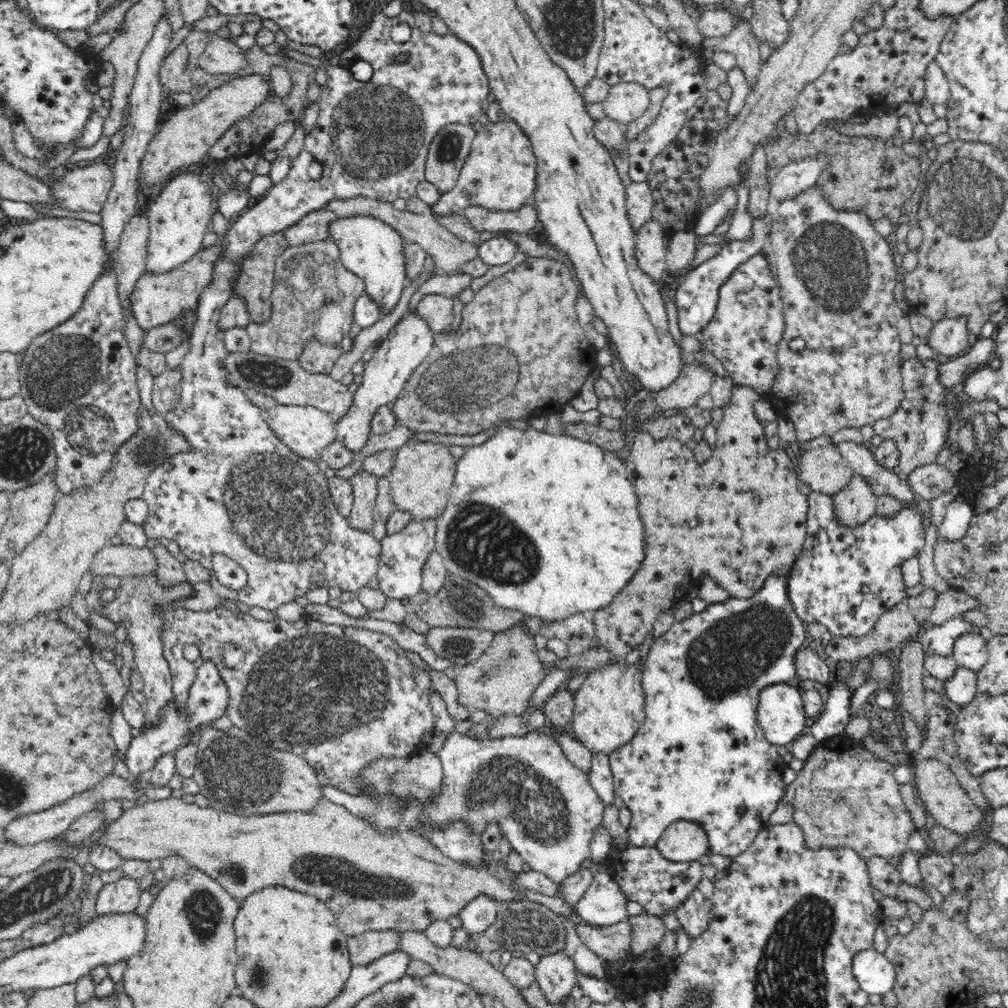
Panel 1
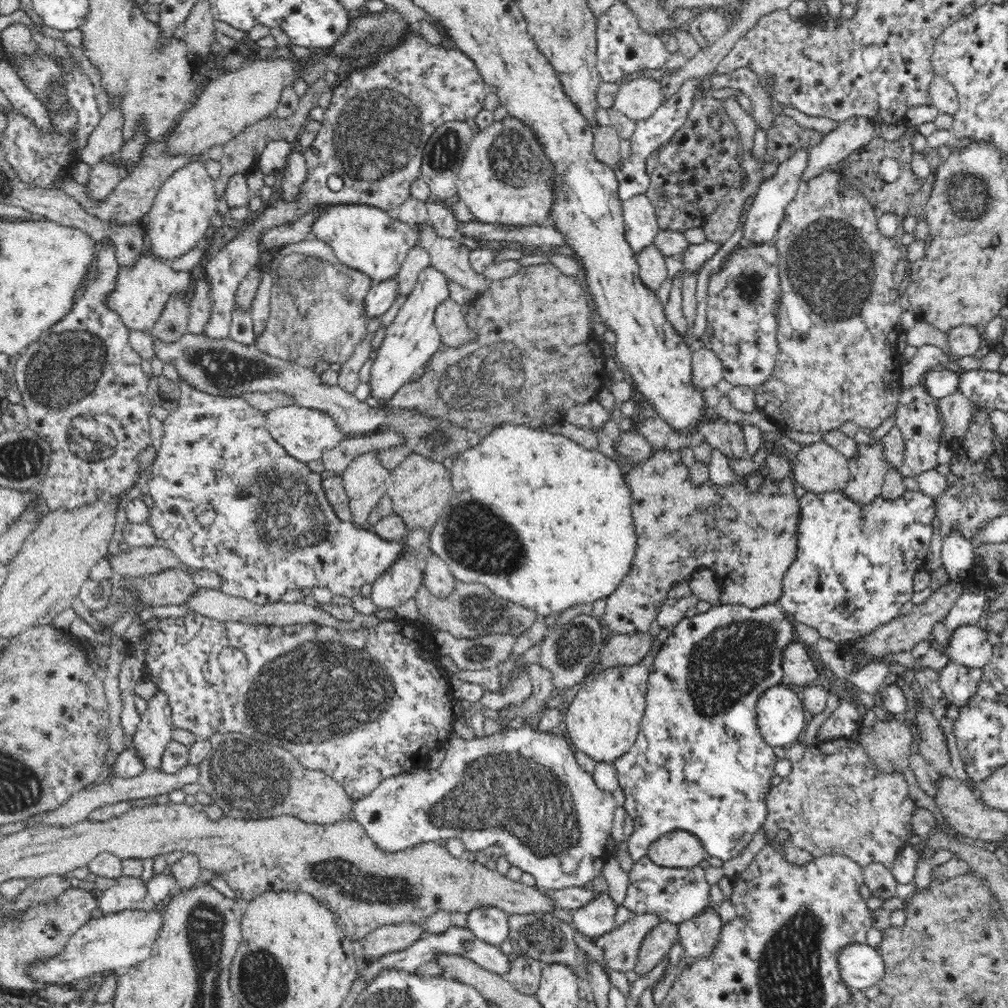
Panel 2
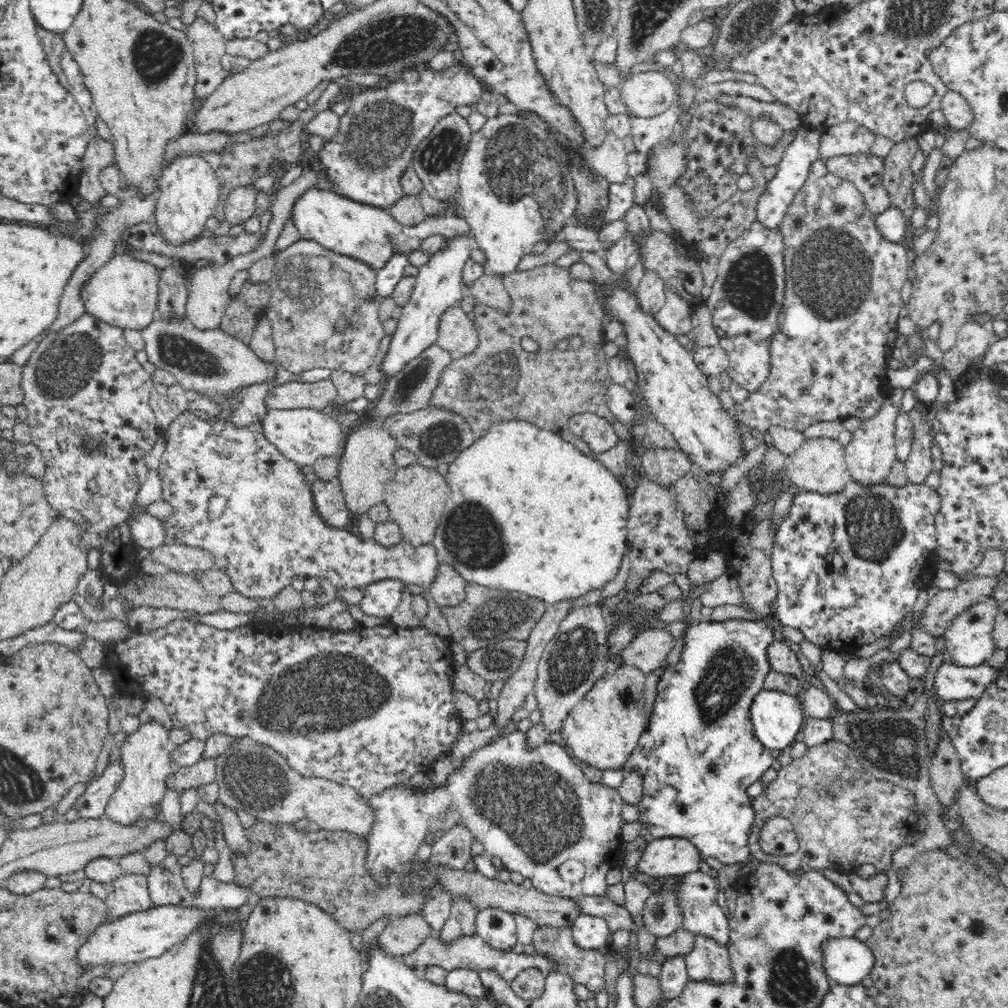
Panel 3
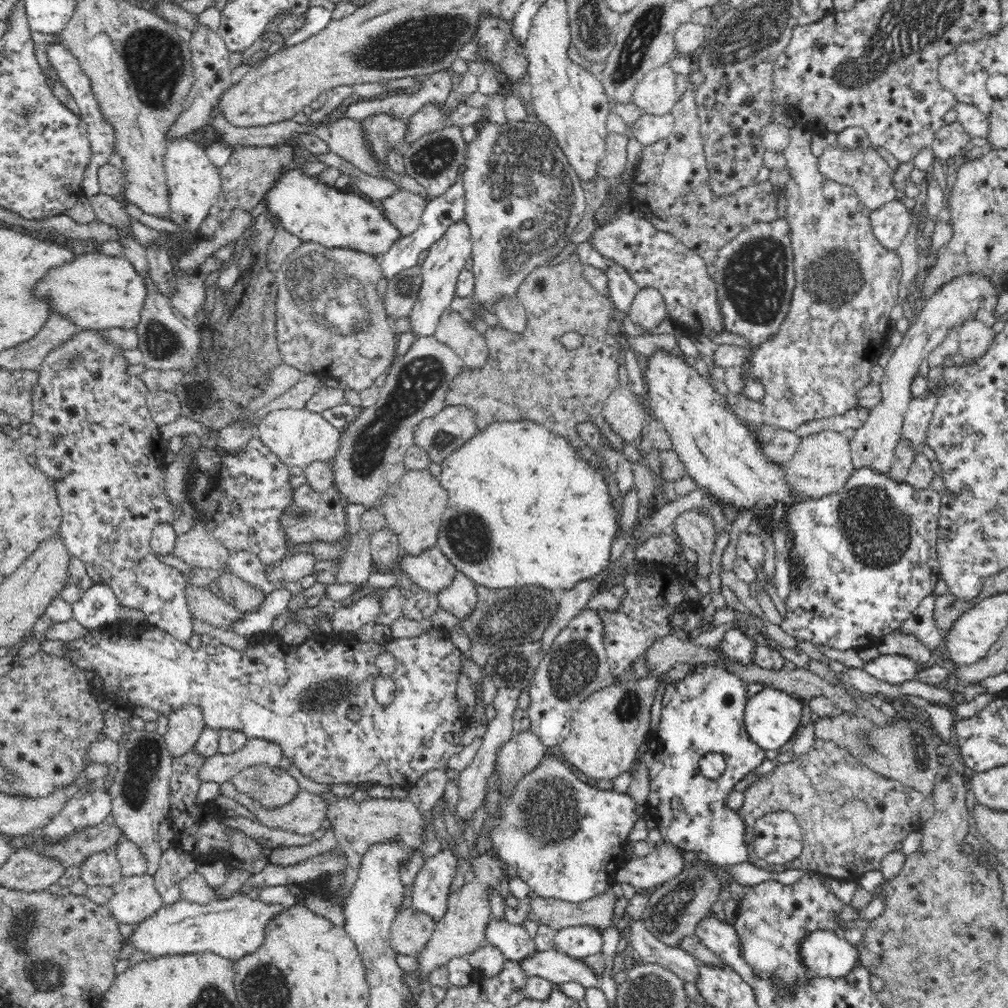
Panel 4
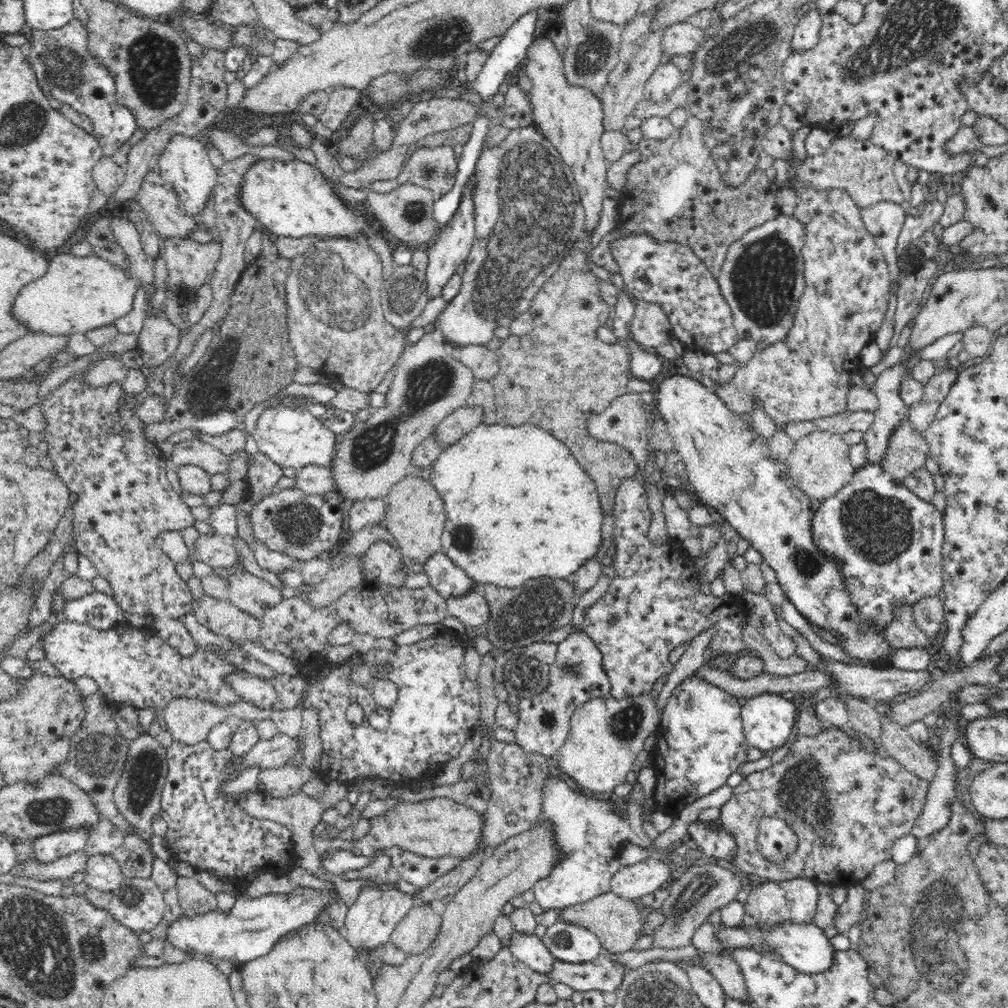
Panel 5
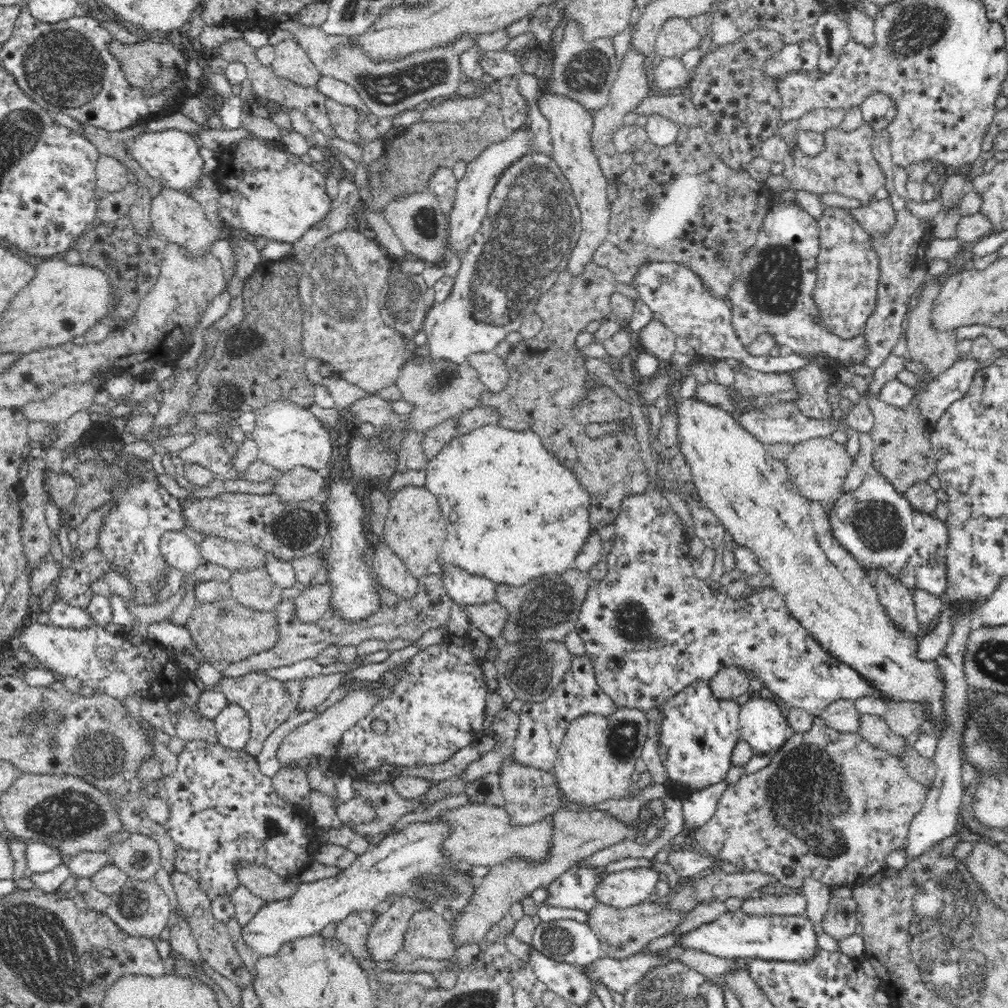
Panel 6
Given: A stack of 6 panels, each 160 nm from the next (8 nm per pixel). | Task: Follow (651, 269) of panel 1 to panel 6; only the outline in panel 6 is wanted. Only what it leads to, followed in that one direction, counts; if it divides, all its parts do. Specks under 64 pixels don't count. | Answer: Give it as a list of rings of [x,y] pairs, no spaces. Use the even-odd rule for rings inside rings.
[[[659,320],[651,322],[635,335],[638,349],[650,352],[650,354],[670,361],[676,348],[674,348],[675,334]]]

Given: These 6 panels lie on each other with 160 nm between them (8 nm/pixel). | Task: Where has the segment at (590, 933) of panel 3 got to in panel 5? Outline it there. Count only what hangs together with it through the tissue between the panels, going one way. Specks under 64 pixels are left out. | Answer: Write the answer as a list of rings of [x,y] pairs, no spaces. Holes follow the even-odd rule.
[[[562,920],[550,925],[541,941],[555,960],[562,962],[585,963],[604,952],[600,939],[593,932]]]

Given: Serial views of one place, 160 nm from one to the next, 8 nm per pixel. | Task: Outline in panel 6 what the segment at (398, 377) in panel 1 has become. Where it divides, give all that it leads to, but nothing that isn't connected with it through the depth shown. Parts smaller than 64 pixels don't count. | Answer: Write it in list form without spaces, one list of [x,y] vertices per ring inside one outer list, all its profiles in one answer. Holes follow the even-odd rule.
[[[529,124],[510,132],[504,141],[492,143],[476,159],[467,164],[464,177],[458,182],[454,206],[449,215],[450,248],[454,256],[461,256],[472,244],[487,213],[488,203],[504,171],[518,160],[536,154],[536,140]]]

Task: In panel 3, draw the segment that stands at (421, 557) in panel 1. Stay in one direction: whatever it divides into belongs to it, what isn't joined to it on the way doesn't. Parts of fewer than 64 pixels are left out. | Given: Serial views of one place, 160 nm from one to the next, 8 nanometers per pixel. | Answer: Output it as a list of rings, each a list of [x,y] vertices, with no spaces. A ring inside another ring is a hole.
[[[396,579],[373,582],[362,589],[364,597],[358,605],[366,616],[390,618],[401,602],[406,584]]]

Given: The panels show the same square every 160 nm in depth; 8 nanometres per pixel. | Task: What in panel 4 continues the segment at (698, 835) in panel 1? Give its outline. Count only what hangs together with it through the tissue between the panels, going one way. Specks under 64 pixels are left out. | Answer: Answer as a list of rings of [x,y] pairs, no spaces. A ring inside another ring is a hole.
[[[664,841],[642,857],[624,861],[617,870],[617,887],[626,884],[650,893],[684,871],[682,849]]]

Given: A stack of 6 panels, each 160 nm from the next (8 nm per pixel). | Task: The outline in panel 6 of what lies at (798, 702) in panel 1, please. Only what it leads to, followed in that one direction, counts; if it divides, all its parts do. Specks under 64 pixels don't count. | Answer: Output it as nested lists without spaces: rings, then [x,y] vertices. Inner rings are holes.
[[[761,697],[741,706],[739,723],[740,738],[761,755],[780,749],[791,733],[778,705]]]

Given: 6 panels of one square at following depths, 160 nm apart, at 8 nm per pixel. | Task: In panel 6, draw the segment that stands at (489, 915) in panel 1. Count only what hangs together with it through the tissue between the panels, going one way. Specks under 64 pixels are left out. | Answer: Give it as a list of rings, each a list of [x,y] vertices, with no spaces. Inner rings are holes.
[[[534,950],[530,954],[529,965],[548,989],[570,1004],[587,1005],[594,995],[593,981],[580,967],[552,960]]]

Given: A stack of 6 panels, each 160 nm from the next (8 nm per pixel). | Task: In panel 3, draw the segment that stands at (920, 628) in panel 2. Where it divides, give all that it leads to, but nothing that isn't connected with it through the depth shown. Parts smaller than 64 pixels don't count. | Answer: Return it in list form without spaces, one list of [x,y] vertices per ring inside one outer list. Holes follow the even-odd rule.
[[[1005,571],[997,575],[992,576],[974,576],[970,578],[970,581],[960,582],[960,584],[953,589],[940,589],[934,584],[928,586],[928,606],[926,606],[926,612],[922,614],[922,620],[920,620],[920,626],[924,631],[934,636],[941,636],[945,634],[945,631],[951,626],[954,618],[965,612],[968,608],[976,605],[982,598],[993,596],[996,585],[1000,582],[1000,579],[1006,577]]]

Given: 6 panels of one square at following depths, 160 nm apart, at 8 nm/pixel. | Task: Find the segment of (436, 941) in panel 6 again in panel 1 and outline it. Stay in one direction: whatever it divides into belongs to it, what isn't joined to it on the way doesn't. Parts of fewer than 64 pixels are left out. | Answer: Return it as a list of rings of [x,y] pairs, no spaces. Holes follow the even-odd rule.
[[[390,930],[366,931],[361,935],[347,937],[347,947],[356,963],[366,965],[385,954],[399,950],[402,932]]]

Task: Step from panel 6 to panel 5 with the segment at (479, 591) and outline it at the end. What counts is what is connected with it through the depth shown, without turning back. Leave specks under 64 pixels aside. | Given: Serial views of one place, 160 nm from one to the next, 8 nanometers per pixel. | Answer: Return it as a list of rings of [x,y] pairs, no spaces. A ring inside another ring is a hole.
[[[443,552],[434,553],[423,566],[432,588],[438,590],[446,599],[460,598],[474,592],[478,584],[472,580],[463,568],[454,564]]]

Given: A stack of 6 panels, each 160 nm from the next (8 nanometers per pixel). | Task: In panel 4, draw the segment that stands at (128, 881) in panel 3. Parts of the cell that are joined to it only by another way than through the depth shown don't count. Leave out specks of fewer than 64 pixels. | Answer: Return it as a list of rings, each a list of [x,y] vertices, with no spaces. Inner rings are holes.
[[[147,872],[138,876],[123,876],[113,886],[114,895],[107,906],[119,923],[139,925],[165,905],[154,877]]]

